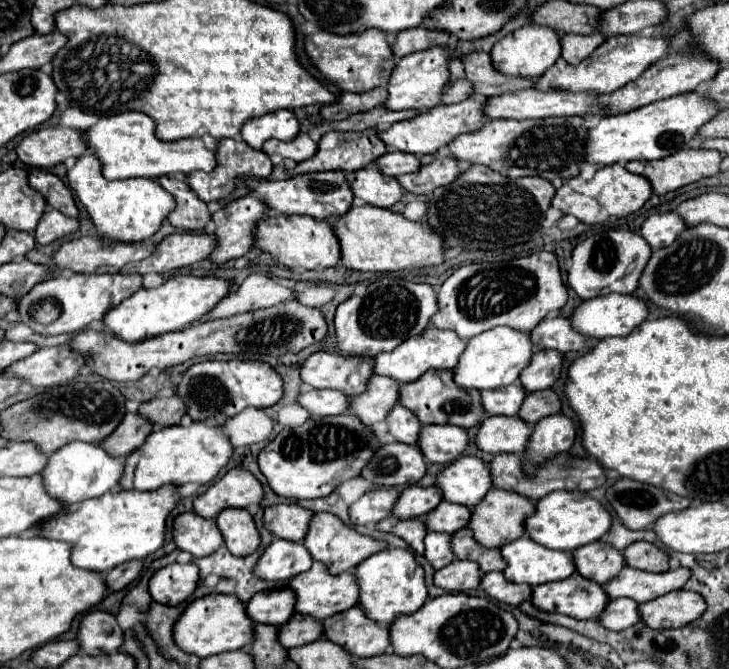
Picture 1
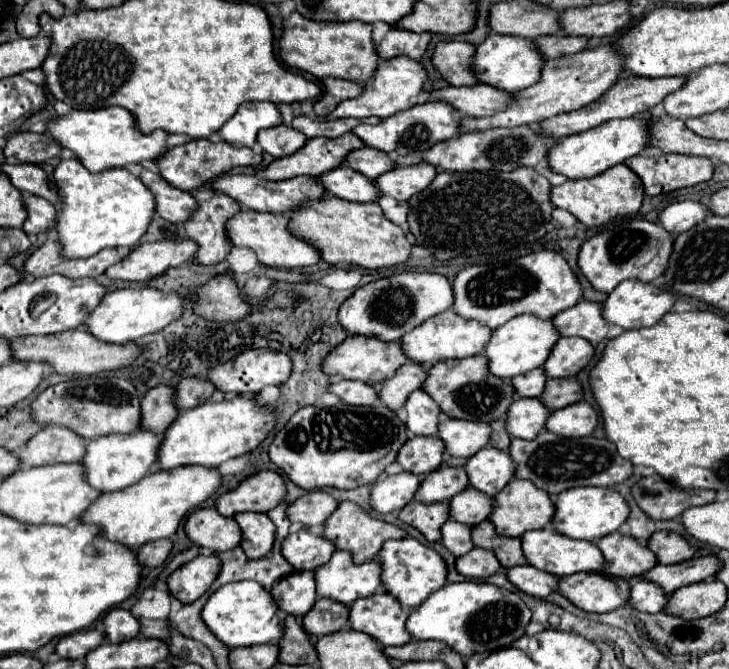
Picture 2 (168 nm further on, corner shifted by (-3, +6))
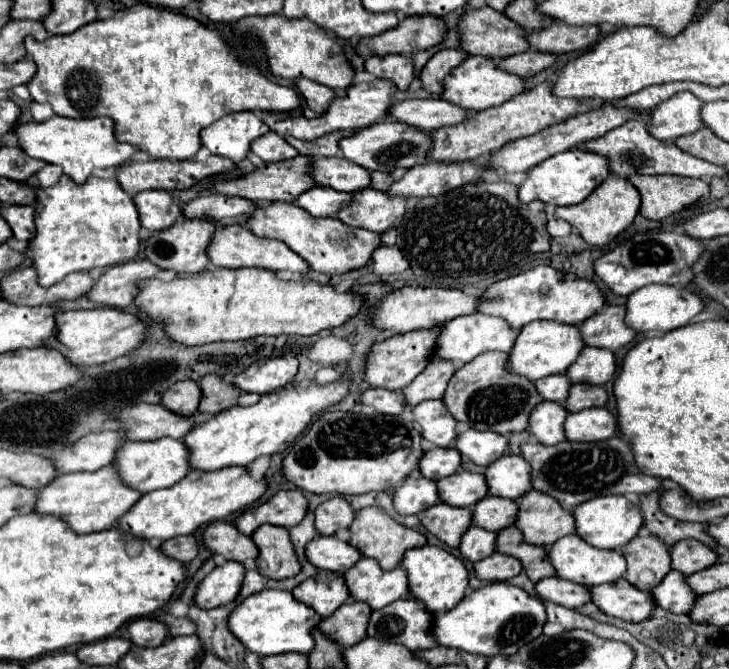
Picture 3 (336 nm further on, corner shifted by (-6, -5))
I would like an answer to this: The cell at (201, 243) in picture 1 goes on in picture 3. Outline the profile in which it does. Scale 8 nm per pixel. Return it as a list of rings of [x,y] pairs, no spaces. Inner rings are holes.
[[[129,260],[125,264],[115,264],[107,272],[99,276],[93,288],[85,294],[91,302],[111,306],[111,308],[127,308],[137,292],[135,282],[153,278],[159,272],[155,264],[149,260]]]

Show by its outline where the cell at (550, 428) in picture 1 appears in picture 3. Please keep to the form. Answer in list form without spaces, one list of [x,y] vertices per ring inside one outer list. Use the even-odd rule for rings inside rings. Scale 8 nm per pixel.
[[[607,408],[581,410],[567,416],[565,434],[571,442],[599,442],[615,436],[617,418]]]

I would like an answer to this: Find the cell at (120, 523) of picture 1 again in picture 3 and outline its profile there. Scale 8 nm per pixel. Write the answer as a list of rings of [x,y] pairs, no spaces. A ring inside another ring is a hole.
[[[227,466],[213,472],[191,470],[183,480],[173,484],[171,488],[143,494],[143,498],[119,520],[119,528],[139,538],[165,542],[175,536],[193,534],[203,524],[225,520],[235,512],[247,510],[265,494],[265,490],[267,478],[251,478],[245,466]]]

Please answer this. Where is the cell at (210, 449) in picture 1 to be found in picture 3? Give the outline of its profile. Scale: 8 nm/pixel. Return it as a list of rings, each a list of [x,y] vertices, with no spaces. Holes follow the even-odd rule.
[[[339,378],[339,380],[327,382],[327,384],[311,382],[307,388],[299,388],[295,384],[287,384],[287,386],[279,388],[279,392],[263,394],[261,400],[257,404],[253,404],[253,406],[235,406],[235,408],[219,412],[211,420],[195,426],[183,438],[185,444],[191,450],[191,466],[197,468],[197,470],[219,470],[219,468],[225,468],[225,466],[247,466],[259,456],[283,452],[303,430],[307,430],[307,426],[313,422],[313,418],[317,418],[329,406],[341,402],[349,394],[349,386],[351,386],[349,378]]]

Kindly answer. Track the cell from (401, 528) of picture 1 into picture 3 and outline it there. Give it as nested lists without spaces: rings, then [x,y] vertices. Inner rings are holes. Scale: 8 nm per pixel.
[[[437,504],[423,512],[421,522],[441,542],[445,542],[451,548],[457,548],[461,536],[473,524],[471,516],[473,516],[471,508],[453,508],[449,504]]]

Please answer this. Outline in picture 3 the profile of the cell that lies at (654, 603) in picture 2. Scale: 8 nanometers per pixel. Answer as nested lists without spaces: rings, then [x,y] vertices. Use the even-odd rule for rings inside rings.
[[[671,570],[665,576],[665,580],[659,586],[653,588],[653,598],[655,598],[657,606],[663,608],[663,610],[687,614],[687,612],[691,612],[691,608],[697,600],[697,594],[687,584],[685,574]]]

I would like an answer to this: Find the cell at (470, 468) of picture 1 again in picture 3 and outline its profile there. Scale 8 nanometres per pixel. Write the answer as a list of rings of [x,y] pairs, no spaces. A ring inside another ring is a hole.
[[[503,454],[485,472],[489,494],[519,500],[531,486],[531,466],[519,454]]]

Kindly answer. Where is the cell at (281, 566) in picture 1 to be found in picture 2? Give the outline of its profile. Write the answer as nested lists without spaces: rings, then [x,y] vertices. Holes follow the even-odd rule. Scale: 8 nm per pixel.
[[[306,529],[288,535],[282,543],[282,557],[296,571],[314,571],[324,565],[334,551],[336,547],[328,539],[316,537]]]

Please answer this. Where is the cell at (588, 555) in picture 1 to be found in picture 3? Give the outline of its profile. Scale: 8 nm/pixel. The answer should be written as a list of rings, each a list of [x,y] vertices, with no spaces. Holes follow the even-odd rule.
[[[657,536],[647,538],[633,538],[625,550],[627,558],[627,582],[641,588],[651,590],[655,588],[671,570],[671,554],[667,544]]]

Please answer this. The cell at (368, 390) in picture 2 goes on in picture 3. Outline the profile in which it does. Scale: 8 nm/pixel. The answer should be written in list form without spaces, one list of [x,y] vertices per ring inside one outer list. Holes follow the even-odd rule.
[[[369,388],[363,394],[363,404],[369,404],[383,414],[401,414],[407,406],[405,396],[401,392],[391,392],[383,388]]]

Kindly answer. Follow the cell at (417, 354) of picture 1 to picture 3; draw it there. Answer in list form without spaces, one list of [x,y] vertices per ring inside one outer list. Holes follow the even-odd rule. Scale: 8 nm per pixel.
[[[475,312],[469,316],[459,316],[459,318],[445,324],[445,328],[437,340],[437,356],[445,358],[445,360],[453,360],[457,364],[461,362],[461,366],[463,366],[469,360],[473,360],[475,356],[489,352],[489,350],[511,352],[517,336],[519,336],[519,330],[511,328],[505,320],[501,320],[497,316],[487,316],[487,314]]]

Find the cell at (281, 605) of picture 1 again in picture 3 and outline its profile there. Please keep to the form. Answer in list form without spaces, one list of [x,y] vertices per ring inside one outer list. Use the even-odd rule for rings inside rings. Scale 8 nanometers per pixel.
[[[319,570],[315,576],[299,584],[293,590],[293,596],[297,600],[303,600],[303,604],[315,608],[315,612],[319,612],[323,618],[327,618],[351,598],[351,592],[345,584],[343,574]]]

